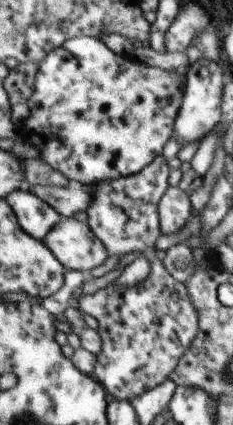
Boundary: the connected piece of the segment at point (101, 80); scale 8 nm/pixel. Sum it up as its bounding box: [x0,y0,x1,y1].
[26,37,186,189]

